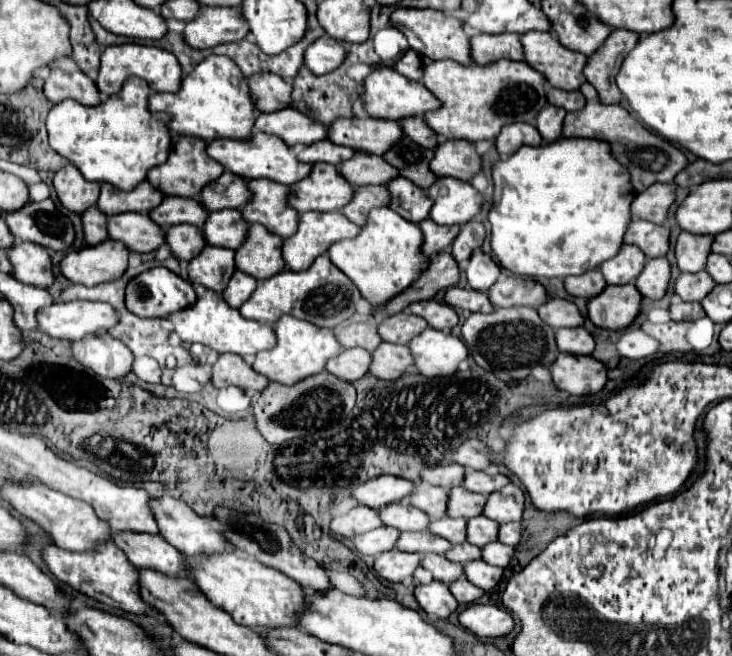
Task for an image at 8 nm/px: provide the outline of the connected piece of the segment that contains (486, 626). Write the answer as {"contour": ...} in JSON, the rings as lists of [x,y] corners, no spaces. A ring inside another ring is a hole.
{"contour":[[[470,603],[460,611],[458,621],[478,637],[508,635],[514,627],[512,617],[492,603]]]}

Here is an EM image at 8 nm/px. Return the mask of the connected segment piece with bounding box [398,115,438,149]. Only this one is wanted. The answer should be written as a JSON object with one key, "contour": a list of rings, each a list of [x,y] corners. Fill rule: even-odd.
{"contour":[[[414,115],[414,117],[408,117],[408,119],[400,119],[398,121],[404,135],[410,137],[414,143],[420,143],[422,147],[428,147],[428,149],[434,149],[436,143],[438,143],[438,137],[434,131],[430,131],[424,123],[424,119],[420,115]]]}

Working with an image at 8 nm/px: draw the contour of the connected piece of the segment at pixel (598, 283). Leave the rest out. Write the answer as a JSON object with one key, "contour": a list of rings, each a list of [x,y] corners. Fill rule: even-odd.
{"contour":[[[592,269],[592,271],[586,271],[580,277],[566,277],[564,287],[574,297],[582,295],[584,299],[590,299],[590,297],[598,295],[606,287],[606,281],[604,281],[604,277],[602,277],[602,273],[598,269]]]}

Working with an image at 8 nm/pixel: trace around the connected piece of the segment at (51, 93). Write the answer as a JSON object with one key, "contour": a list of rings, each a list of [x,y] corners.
{"contour":[[[52,67],[50,77],[44,83],[44,95],[52,103],[58,103],[64,99],[76,99],[84,105],[100,103],[100,91],[96,83],[80,69],[64,71],[60,67]]]}

